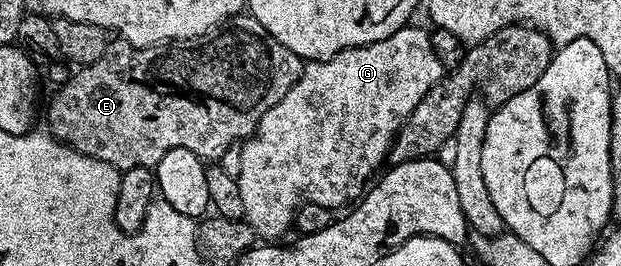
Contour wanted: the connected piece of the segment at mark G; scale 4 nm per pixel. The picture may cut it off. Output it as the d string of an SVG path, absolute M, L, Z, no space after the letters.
M403 26L395 33L391 33L391 37L383 37L383 41L375 41L362 47L348 47L346 51L341 51L330 59L318 59L316 61L306 62L299 81L295 81L295 85L291 85L291 89L287 89L287 97L283 97L283 101L279 101L279 105L267 109L267 113L257 122L257 130L240 144L239 173L236 177L237 184L239 185L239 194L243 197L243 209L245 210L244 222L251 225L254 236L258 240L280 240L277 238L292 225L293 218L297 215L297 210L304 203L310 203L313 207L342 206L341 208L344 208L346 205L360 200L361 196L365 194L367 188L370 186L371 180L378 174L377 166L381 162L383 164L386 162L389 147L397 135L397 130L411 116L412 110L419 105L419 101L423 100L424 94L446 74L443 65L439 65L439 57L435 57L435 52L431 49L429 31L426 28L423 29L413 26Z

